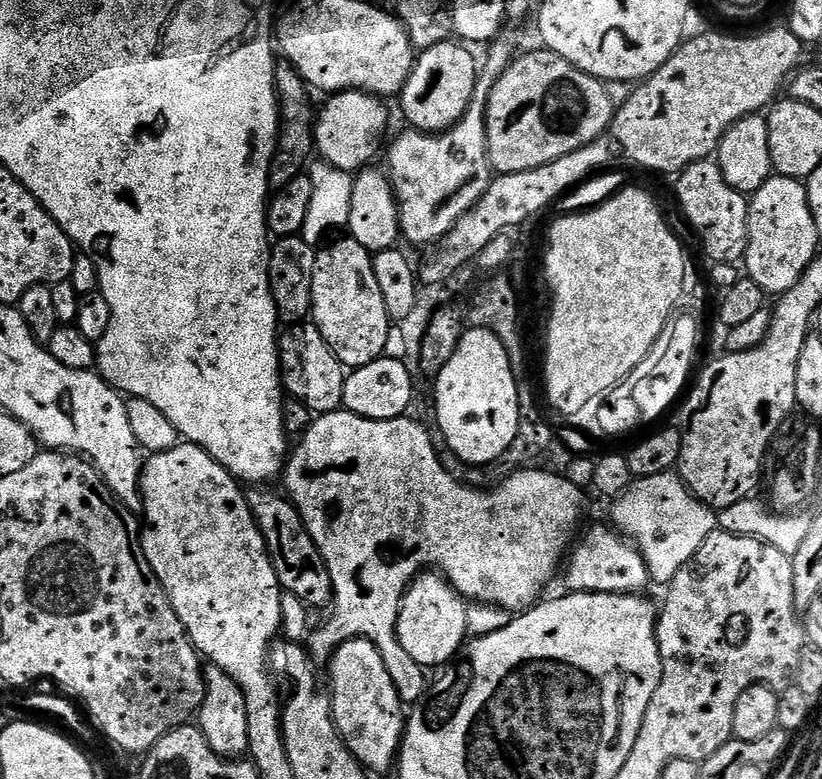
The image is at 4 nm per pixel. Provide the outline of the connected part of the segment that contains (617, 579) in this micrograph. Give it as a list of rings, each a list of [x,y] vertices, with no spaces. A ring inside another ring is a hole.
[[[605,524],[594,525],[585,536],[583,533],[571,549],[563,573],[564,580],[568,583],[567,591],[643,593],[643,588],[650,584],[650,577],[642,554],[623,532]]]

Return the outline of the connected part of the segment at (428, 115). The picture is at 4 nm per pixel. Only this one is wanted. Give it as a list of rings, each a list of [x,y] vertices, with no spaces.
[[[441,38],[415,57],[410,78],[406,78],[404,89],[399,94],[400,108],[415,131],[434,133],[453,128],[466,114],[474,98],[478,60],[472,57],[471,47],[452,40]]]

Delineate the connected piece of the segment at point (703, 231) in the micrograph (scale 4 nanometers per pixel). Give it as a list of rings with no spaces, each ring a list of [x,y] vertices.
[[[709,158],[691,164],[679,173],[676,196],[686,219],[700,235],[700,244],[712,264],[728,263],[739,265],[746,254],[748,245],[748,201],[743,192],[734,190],[726,182],[719,163]]]

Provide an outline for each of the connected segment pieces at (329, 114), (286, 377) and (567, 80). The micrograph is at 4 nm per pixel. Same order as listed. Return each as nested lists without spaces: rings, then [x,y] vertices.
[[[338,92],[327,97],[328,105],[319,109],[318,119],[314,124],[314,148],[319,159],[327,164],[332,164],[340,171],[355,174],[371,165],[376,156],[376,151],[385,143],[384,131],[388,128],[388,108],[379,96],[369,96],[366,92]]]
[[[311,322],[285,327],[279,333],[280,379],[289,397],[302,402],[314,414],[335,412],[344,403],[344,377],[346,369],[330,350],[326,338]]]
[[[547,50],[539,51],[528,52],[525,56],[524,53],[517,55],[502,78],[494,82],[494,90],[490,90],[486,106],[488,162],[500,174],[546,166],[546,162],[554,162],[574,150],[585,148],[587,144],[593,144],[612,126],[614,107],[606,94],[605,81],[578,70],[558,54]]]

